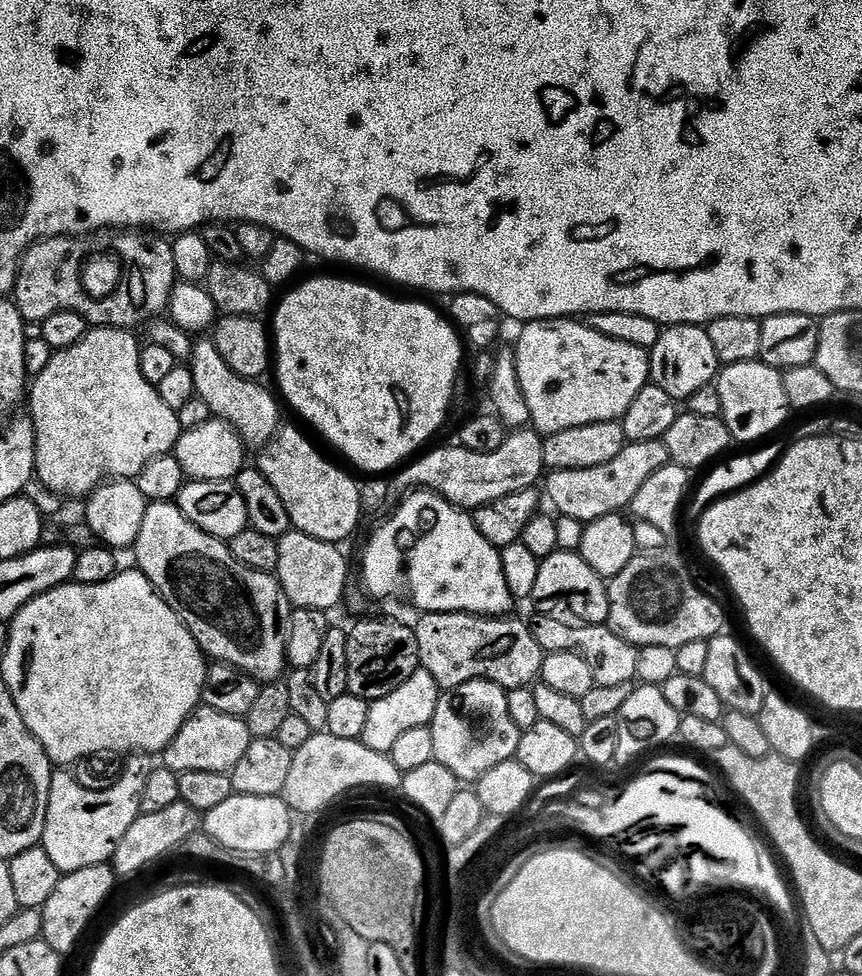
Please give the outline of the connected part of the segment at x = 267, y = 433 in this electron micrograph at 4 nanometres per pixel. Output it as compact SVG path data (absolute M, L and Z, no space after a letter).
M213 339L195 341L190 357L190 369L196 387L195 395L200 396L202 402L206 402L206 406L210 406L213 417L232 425L240 433L245 445L263 446L276 435L282 424L280 408L276 405L277 397L275 395L272 397L263 388L263 383L234 374L230 366L226 365L225 359L218 353Z

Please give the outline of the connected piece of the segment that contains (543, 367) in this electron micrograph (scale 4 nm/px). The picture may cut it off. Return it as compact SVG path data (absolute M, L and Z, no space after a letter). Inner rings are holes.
M579 319L533 320L521 328L520 341L514 344L518 382L529 407L531 427L545 437L574 426L620 420L630 410L630 402L638 398L638 390L650 382L650 356L645 349L606 338Z

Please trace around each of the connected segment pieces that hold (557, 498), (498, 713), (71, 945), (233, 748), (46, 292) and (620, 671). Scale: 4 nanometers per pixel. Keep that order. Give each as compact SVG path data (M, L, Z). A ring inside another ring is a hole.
M663 440L625 443L622 454L618 454L618 458L612 459L611 462L606 462L606 466L590 466L586 470L549 471L546 476L546 500L557 508L555 511L559 515L578 518L585 522L603 516L615 516L623 513L631 505L634 494L642 490L646 478L650 478L650 474L658 474L658 470L665 468L669 462Z
M475 680L464 685L468 700L472 700L472 704L482 708L482 712L486 714L494 714L494 740L492 744L486 744L484 740L478 742L476 736L470 732L468 724L464 724L460 718L456 720L452 716L444 716L442 720L432 720L430 725L434 738L434 760L435 763L446 766L446 770L454 773L457 781L479 782L487 772L494 770L494 766L515 757L521 730L514 722L510 722L510 712L506 712L508 693L502 686L489 680Z
M111 863L90 866L86 870L69 872L61 875L58 886L54 886L54 894L44 904L44 930L42 939L54 951L67 954L76 948L76 943L84 936L88 923L96 916L96 911L108 900L112 887L118 883L118 877Z
M201 706L188 717L182 730L178 730L178 734L164 749L162 764L177 774L190 770L218 770L231 773L232 768L238 766L238 762L242 762L242 754L246 754L252 741L246 719Z
M129 229L113 236L123 274L116 290L104 300L95 300L84 292L80 281L84 255L73 237L47 236L29 246L20 258L14 289L14 303L24 321L36 326L50 314L74 310L89 325L132 330L135 324L143 325L167 313L172 288L178 283L172 240L143 229Z
M536 616L530 620L530 627L534 634L534 642L544 653L577 652L586 662L590 662L590 670L594 670L596 686L618 686L621 682L636 680L638 670L638 654L640 648L624 640L613 632L611 627L603 624L581 624L571 622L567 624L556 616Z

